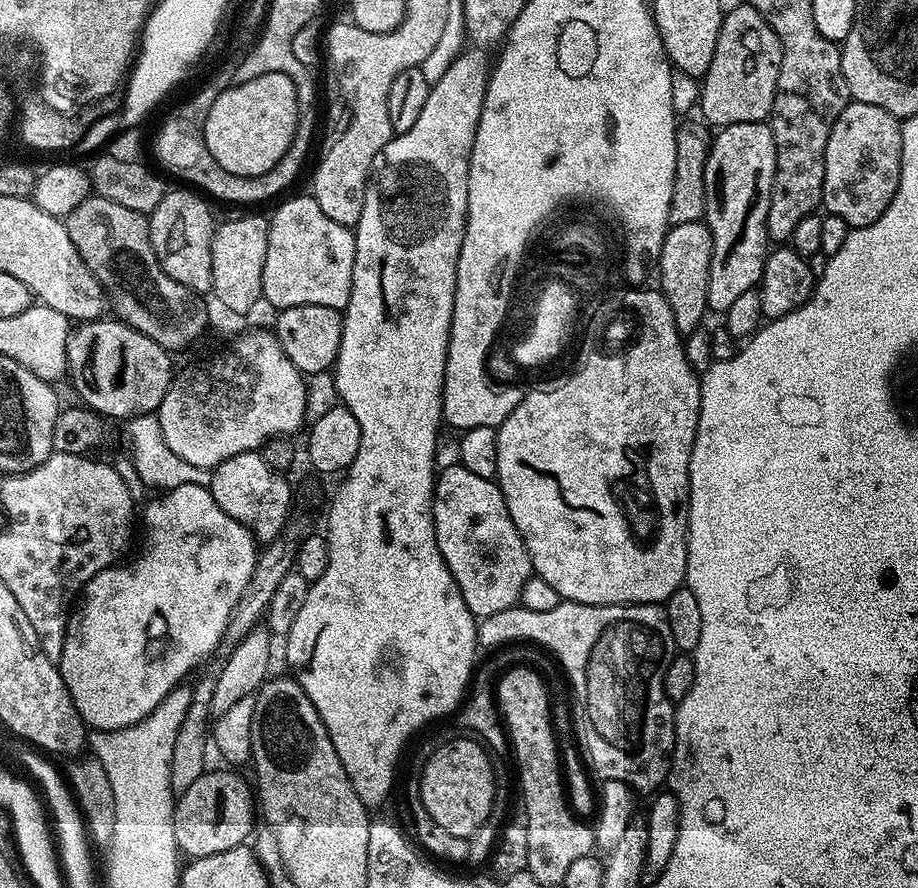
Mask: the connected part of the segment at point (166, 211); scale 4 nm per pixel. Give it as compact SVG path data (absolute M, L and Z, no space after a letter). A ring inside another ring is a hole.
M192 190L184 191L188 192L165 191L162 202L158 202L158 206L150 213L150 242L162 270L170 274L174 282L182 282L182 286L186 286L191 292L208 294L212 291L214 219L212 220L212 212L208 209L209 201L203 195Z

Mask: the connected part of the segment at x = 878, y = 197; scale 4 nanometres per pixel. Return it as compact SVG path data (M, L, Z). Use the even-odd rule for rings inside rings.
M849 102L838 114L834 126L830 130L830 142L826 142L826 174L822 186L822 208L829 216L842 218L849 229L870 226L870 222L878 222L890 206L894 194L900 185L900 167L902 166L902 130L901 121L882 106L870 106L866 102Z

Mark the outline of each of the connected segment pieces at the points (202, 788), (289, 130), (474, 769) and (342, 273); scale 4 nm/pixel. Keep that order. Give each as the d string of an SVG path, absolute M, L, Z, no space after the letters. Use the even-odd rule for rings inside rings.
M206 770L196 782L176 801L172 810L174 838L177 849L185 857L195 858L222 854L222 850L237 848L245 843L253 833L252 808L254 812L254 792L239 776L239 771L212 772Z
M261 74L259 78L250 78L233 83L231 87L218 94L214 106L204 123L204 141L214 154L218 166L230 170L230 174L239 176L257 176L266 174L286 154L298 126L298 110L302 107L294 82L286 74Z
M479 739L448 740L432 752L432 757L420 772L418 791L426 814L446 830L446 834L458 834L469 838L486 822L494 802L495 782L491 758Z
M310 194L291 196L280 202L285 204L275 205L276 213L268 220L266 262L262 270L263 299L269 300L276 310L307 304L347 309L356 257L353 229L333 222Z

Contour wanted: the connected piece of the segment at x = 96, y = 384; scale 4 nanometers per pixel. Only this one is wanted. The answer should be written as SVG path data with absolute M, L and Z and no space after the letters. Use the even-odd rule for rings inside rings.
M101 318L98 320L90 320L84 323L81 323L79 326L73 327L71 331L69 331L66 337L66 343L68 345L63 345L62 355L66 361L66 372L67 375L72 375L72 384L76 387L76 392L81 396L83 403L87 405L87 407L91 408L93 412L100 413L101 416L105 418L111 418L113 416L116 420L121 420L121 422L127 422L132 419L134 416L147 416L149 414L155 413L157 409L159 409L160 403L162 402L162 398L166 394L166 390L172 384L172 377L174 375L174 367L172 368L172 360L173 357L170 355L167 348L163 348L162 346L158 346L158 342L154 342L150 338L146 338L146 334L142 334L138 330L134 330L131 326L122 326L121 321L116 318L111 318L112 320L108 320L109 318ZM96 332L112 332L108 336L108 341L104 344L104 352L100 352L96 356Z

